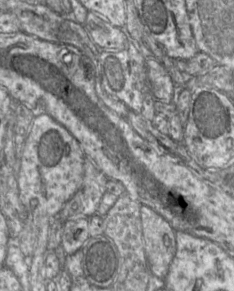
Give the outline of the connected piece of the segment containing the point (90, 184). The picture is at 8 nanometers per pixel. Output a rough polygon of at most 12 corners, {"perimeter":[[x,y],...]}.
{"perimeter":[[88,158],[57,219],[96,215],[108,178]]}

